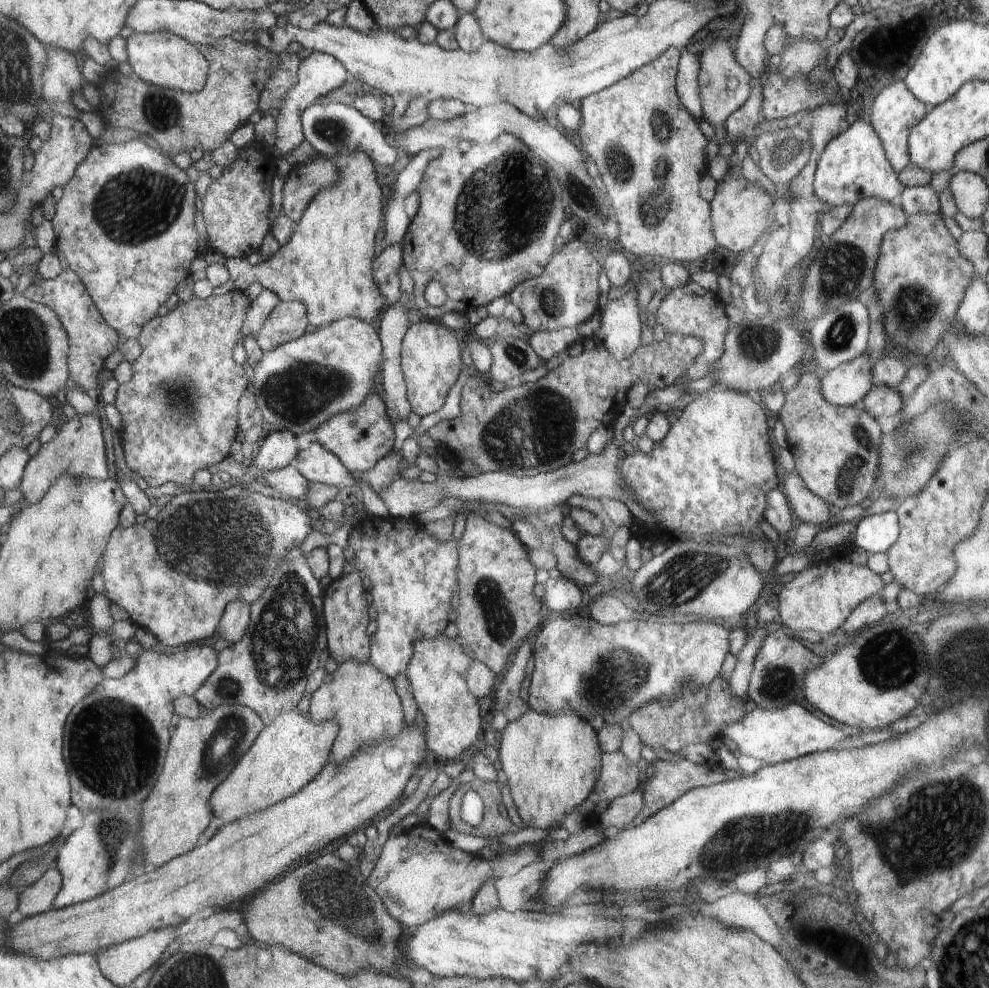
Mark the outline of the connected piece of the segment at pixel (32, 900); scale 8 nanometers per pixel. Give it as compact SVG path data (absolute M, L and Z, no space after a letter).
M57 868L48 869L37 881L21 894L19 911L25 917L33 917L48 911L63 885L63 878Z

